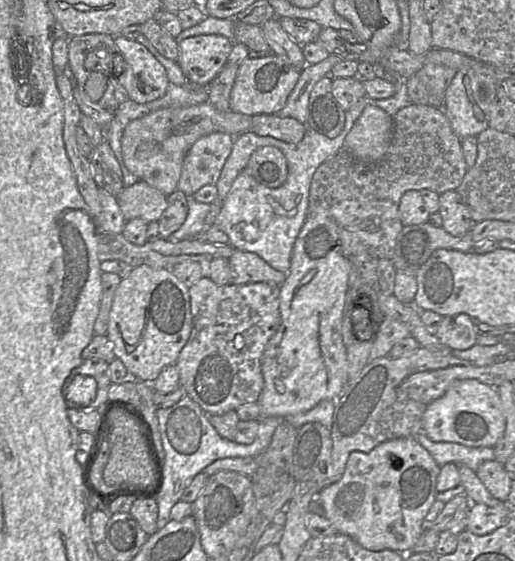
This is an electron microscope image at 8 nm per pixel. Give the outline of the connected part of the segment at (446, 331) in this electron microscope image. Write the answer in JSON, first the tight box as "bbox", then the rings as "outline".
{"bbox":[436,314,478,350],"outline":[[[459,314],[444,317],[436,337],[452,350],[467,350],[476,344],[478,334],[469,316]]]}

